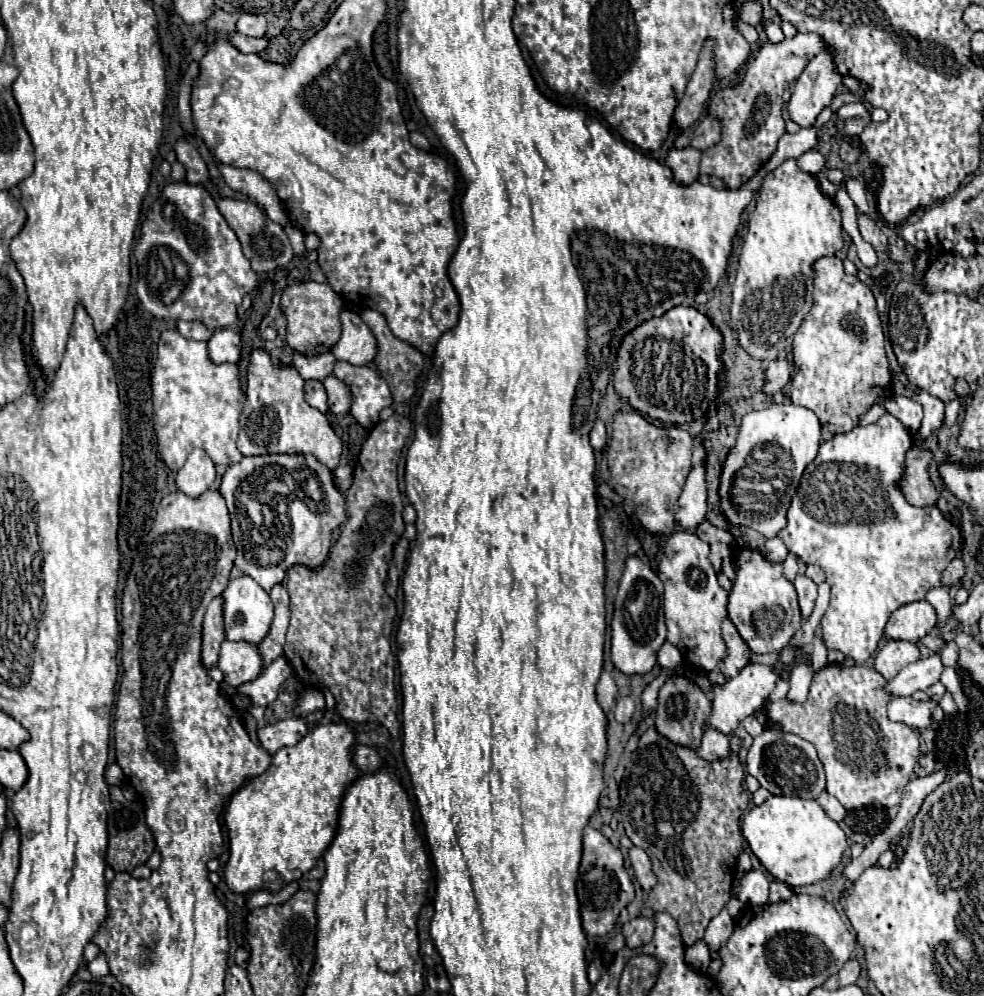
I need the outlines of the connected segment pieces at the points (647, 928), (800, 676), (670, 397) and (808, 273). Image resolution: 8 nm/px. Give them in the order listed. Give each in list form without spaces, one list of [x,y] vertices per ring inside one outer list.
[[[638,916],[630,922],[626,922],[622,926],[622,932],[626,936],[626,946],[628,948],[638,948],[642,944],[648,944],[654,936],[654,922],[652,918],[644,918],[644,916]]]
[[[806,664],[796,666],[790,674],[790,690],[786,694],[786,700],[796,702],[796,704],[804,702],[806,696],[808,696],[808,688],[810,688],[812,678],[814,678],[812,666],[806,666]]]
[[[676,306],[664,316],[644,322],[622,340],[614,386],[616,392],[646,418],[664,424],[688,424],[702,418],[718,394],[722,382],[720,354],[722,334],[714,324],[696,308]]]
[[[796,160],[782,162],[772,174],[764,178],[758,190],[756,208],[748,220],[748,234],[738,260],[738,274],[732,288],[732,324],[738,332],[738,342],[742,348],[758,360],[786,358],[792,348],[792,338],[796,328],[802,324],[810,304],[812,304],[812,264],[822,256],[838,254],[844,244],[840,210],[832,198],[820,192],[814,176],[802,172]]]

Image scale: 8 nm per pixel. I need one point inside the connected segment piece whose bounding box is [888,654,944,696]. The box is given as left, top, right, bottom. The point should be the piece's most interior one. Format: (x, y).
(918, 676)

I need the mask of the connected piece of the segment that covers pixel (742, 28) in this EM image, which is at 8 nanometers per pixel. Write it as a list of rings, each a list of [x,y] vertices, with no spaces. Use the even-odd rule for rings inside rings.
[[[736,20],[736,28],[738,28],[738,32],[740,32],[750,44],[754,44],[754,42],[758,40],[758,32],[756,32],[754,26],[750,26],[750,24],[742,22],[742,20]]]

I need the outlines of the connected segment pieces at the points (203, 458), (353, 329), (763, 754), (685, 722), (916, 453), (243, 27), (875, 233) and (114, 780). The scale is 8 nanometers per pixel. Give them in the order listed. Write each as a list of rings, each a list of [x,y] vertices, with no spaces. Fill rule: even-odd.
[[[196,448],[188,456],[184,468],[178,470],[176,486],[186,496],[196,498],[196,496],[200,496],[202,492],[206,492],[212,486],[214,478],[216,478],[216,470],[214,470],[212,458],[208,458],[208,454],[204,450]]]
[[[346,308],[340,312],[340,322],[342,322],[342,336],[332,348],[336,360],[344,360],[354,366],[370,364],[378,352],[378,344],[370,328],[362,322],[362,318],[356,312]]]
[[[766,728],[760,736],[754,738],[746,756],[746,770],[760,782],[762,788],[776,796],[798,794],[800,798],[818,798],[826,788],[824,768],[816,748],[808,740],[778,728]]]
[[[674,674],[660,688],[658,710],[654,714],[654,724],[656,724],[656,730],[662,736],[666,736],[668,740],[672,740],[674,744],[696,748],[700,744],[702,734],[704,734],[704,726],[706,726],[704,722],[706,722],[708,710],[710,710],[710,700],[700,690],[700,686],[696,686],[692,680],[680,676],[680,674]]]
[[[912,446],[906,454],[906,472],[902,478],[902,492],[912,506],[932,506],[940,498],[938,490],[934,488],[928,468],[934,454],[930,450],[922,450]]]
[[[242,14],[236,22],[236,30],[246,36],[262,38],[266,32],[266,18],[262,14]]]
[[[860,214],[858,216],[858,228],[860,228],[862,238],[866,242],[870,242],[874,246],[874,250],[888,252],[888,236],[876,226],[876,222],[872,220],[870,214]]]
[[[118,762],[110,764],[110,766],[108,766],[108,770],[106,770],[106,782],[108,782],[108,784],[116,784],[116,786],[120,786],[122,778],[124,778],[124,774],[122,774],[122,770],[120,770]]]

